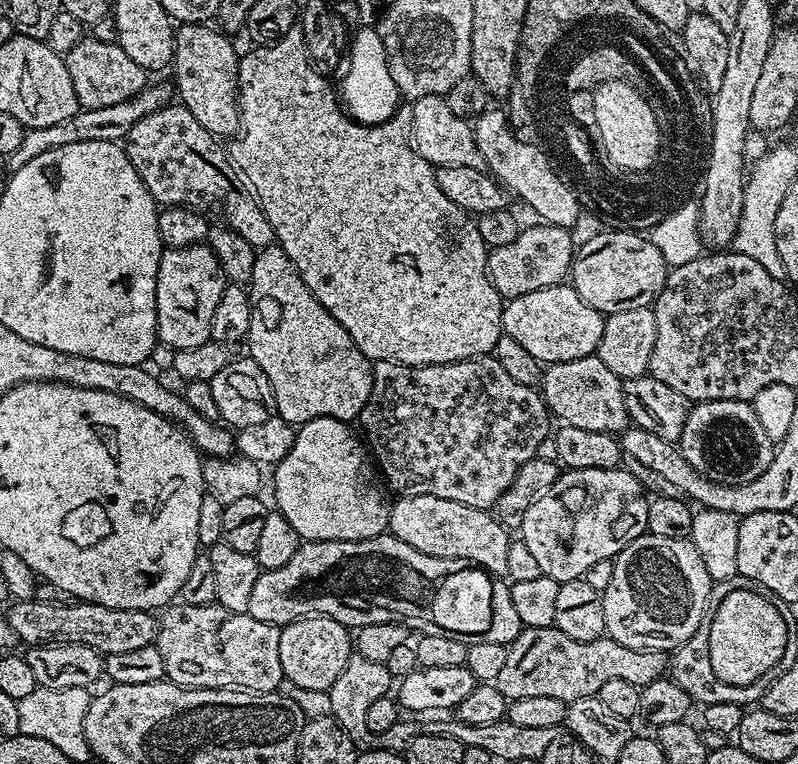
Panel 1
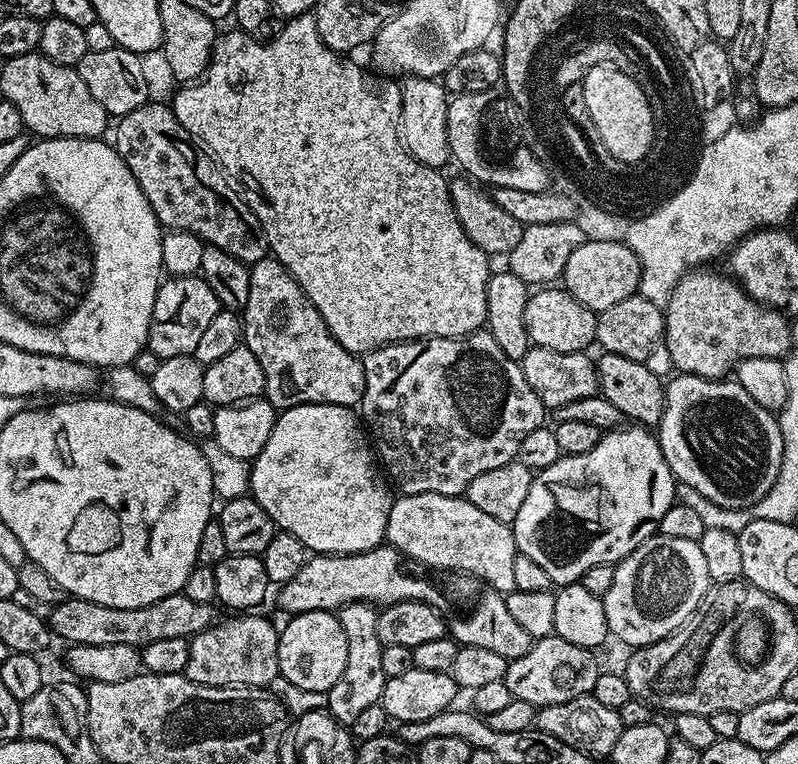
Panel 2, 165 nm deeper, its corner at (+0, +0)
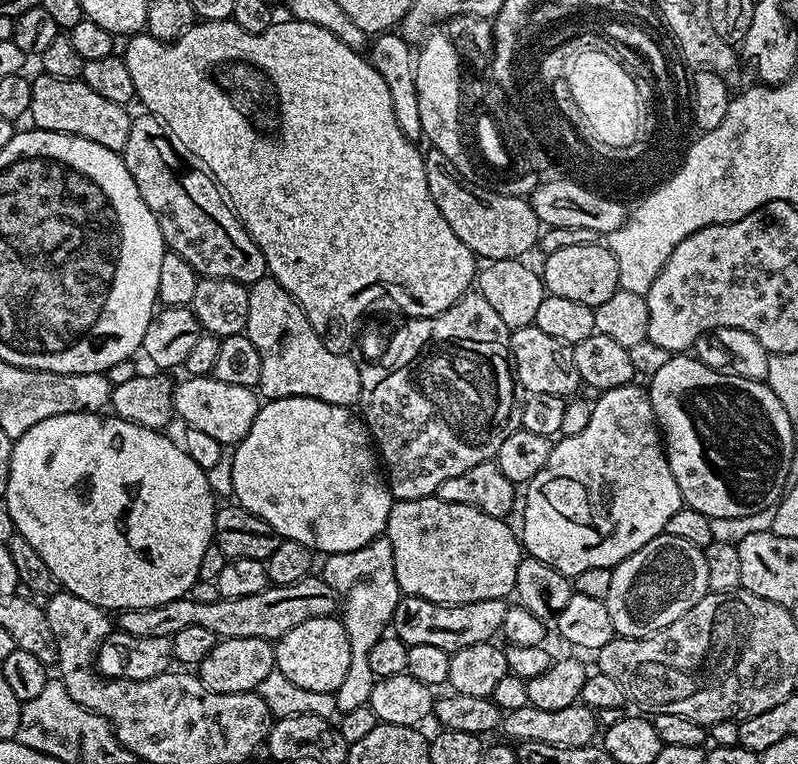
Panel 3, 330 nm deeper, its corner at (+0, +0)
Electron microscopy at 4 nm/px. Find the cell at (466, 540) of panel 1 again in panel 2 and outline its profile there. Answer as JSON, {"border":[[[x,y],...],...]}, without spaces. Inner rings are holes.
{"border":[[[446,494],[397,495],[392,501],[390,522],[386,526],[386,540],[409,561],[415,562],[425,569],[441,568],[444,572],[469,572],[470,575],[476,576],[472,578],[490,585],[496,592],[507,594],[516,591],[514,558],[518,553],[511,527],[498,522],[498,518],[490,518],[490,514],[478,510],[478,506],[474,506],[464,496],[447,496]]]}

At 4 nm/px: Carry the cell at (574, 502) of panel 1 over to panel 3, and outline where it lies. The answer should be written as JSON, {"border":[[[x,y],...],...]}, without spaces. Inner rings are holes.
{"border":[[[633,382],[600,392],[592,405],[586,430],[557,439],[542,470],[526,484],[528,493],[522,496],[523,551],[531,559],[554,566],[563,576],[571,578],[582,574],[582,570],[594,570],[594,566],[615,568],[627,556],[646,546],[646,542],[661,535],[666,522],[684,504],[668,465],[652,402],[647,391],[638,385]]]}

